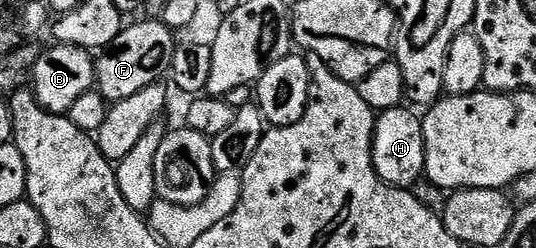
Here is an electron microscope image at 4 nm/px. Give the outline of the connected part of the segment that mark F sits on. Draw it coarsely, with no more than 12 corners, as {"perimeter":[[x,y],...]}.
{"perimeter":[[162,20],[128,24],[95,57],[109,103],[160,84],[176,34]]}

